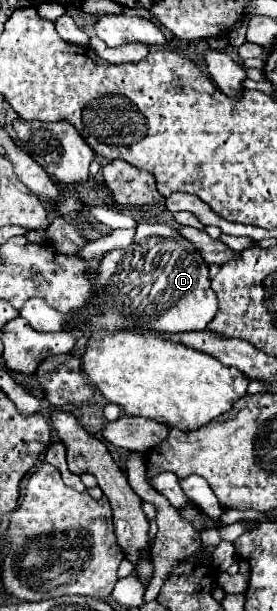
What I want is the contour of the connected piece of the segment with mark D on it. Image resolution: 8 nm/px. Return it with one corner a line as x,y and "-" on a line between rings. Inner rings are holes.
139,223
133,243
127,249
115,249
105,253
103,261
95,269
99,279
95,281
95,297
91,303
99,307
99,313
87,319
87,329
83,331
87,337
93,331
115,331
115,329
131,329
131,331
201,331
207,329
209,321
217,313
217,295
209,283
209,267
199,255
199,251
183,239
171,225
149,225

